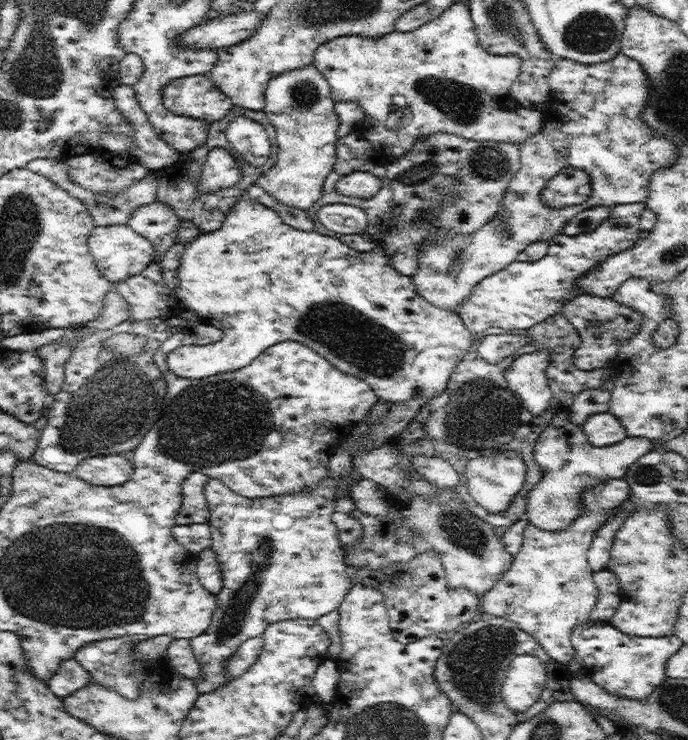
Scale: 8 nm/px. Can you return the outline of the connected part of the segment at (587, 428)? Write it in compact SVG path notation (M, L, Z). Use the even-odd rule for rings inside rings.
M611 412L589 416L581 428L587 440L599 448L615 448L617 442L627 438L623 424Z

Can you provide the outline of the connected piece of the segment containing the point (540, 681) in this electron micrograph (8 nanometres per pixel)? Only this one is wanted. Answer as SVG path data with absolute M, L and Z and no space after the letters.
M513 656L501 684L501 698L513 712L525 712L539 702L545 688L545 664L533 656Z

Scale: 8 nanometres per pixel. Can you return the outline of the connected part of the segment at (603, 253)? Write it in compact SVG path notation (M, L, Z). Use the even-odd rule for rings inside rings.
M635 202L631 206L613 206L609 208L609 216L591 232L587 234L577 234L577 236L565 236L565 234L557 234L553 236L553 240L547 242L547 254L537 260L537 262L511 262L509 266L505 266L503 270L499 270L497 274L487 276L485 280L481 280L473 292L469 294L469 298L465 298L465 302L461 304L461 308L457 310L459 318L463 320L463 326L475 336L485 332L487 328L503 328L503 330L529 330L531 326L535 326L537 322L543 322L549 316L555 316L563 310L563 304L571 298L575 298L577 294L583 294L579 290L579 280L585 274L589 274L589 270L599 268L599 264L611 256L611 254L619 254L625 250L631 250L635 246L635 242L643 236L641 228L639 228L639 218L643 214L647 206L643 202Z

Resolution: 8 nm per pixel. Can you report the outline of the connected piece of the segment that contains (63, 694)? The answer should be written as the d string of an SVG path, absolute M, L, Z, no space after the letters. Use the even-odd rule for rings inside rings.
M73 658L61 662L61 666L57 668L57 672L47 684L49 690L53 690L53 694L59 698L69 698L73 692L81 690L83 686L91 686L87 670Z

